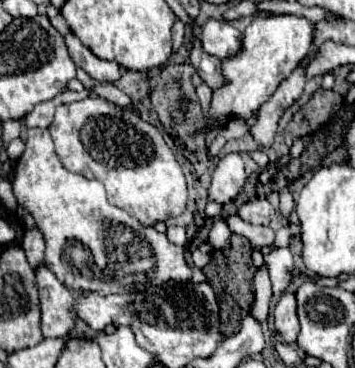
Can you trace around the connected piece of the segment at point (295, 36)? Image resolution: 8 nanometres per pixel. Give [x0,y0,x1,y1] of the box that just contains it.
[198,16,314,134]

